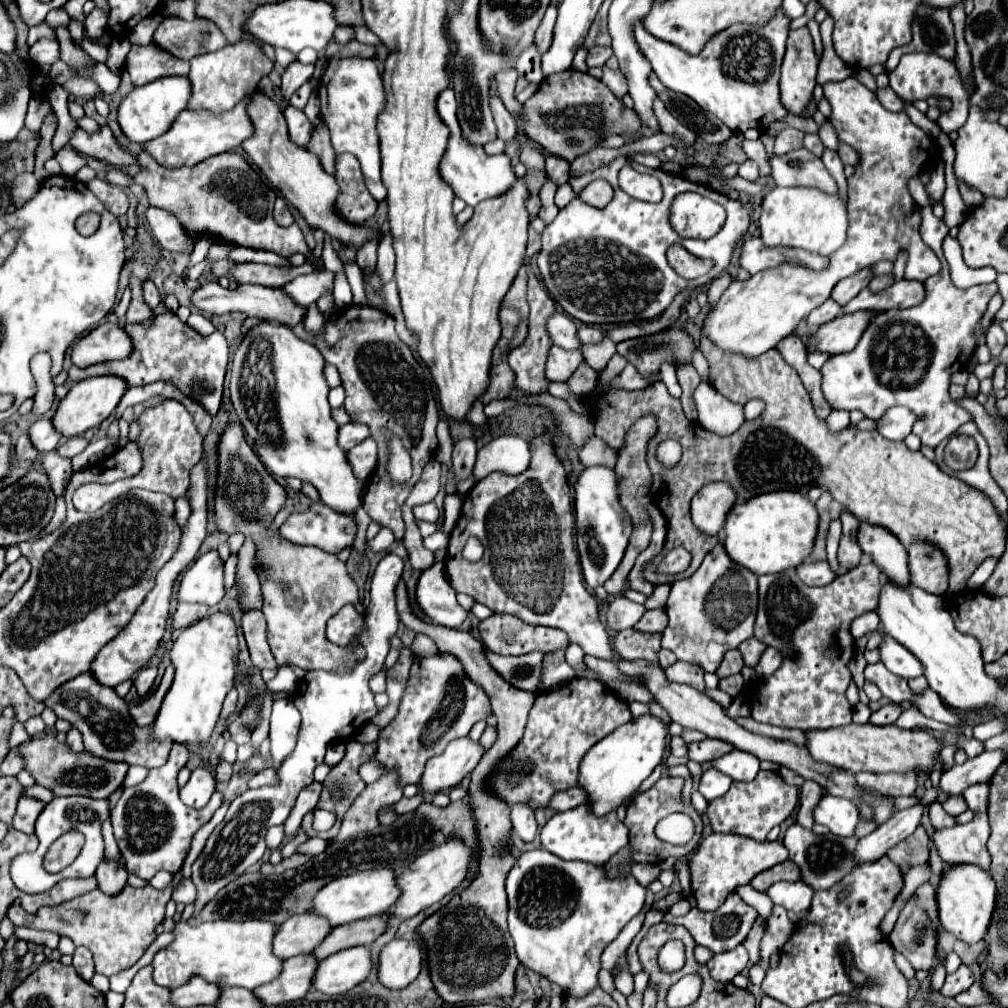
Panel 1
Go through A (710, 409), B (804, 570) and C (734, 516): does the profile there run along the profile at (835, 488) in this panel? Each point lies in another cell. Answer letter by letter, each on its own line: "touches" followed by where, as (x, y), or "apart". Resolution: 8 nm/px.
A: touches (718, 434)
B: apart
C: touches (771, 491)

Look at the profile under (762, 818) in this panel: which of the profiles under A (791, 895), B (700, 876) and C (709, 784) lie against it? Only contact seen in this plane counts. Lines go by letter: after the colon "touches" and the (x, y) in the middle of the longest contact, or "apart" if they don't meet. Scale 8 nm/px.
A: apart
B: touches (740, 835)
C: touches (722, 794)

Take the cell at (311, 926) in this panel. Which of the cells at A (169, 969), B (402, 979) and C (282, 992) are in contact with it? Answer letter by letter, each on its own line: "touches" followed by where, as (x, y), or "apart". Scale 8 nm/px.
A: touches (272, 945)
B: apart
C: touches (298, 954)

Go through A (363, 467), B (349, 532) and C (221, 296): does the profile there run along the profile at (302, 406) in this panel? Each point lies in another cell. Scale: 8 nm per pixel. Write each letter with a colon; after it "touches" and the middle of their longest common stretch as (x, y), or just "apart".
A: touches (353, 469)
B: touches (334, 509)
C: touches (277, 323)

